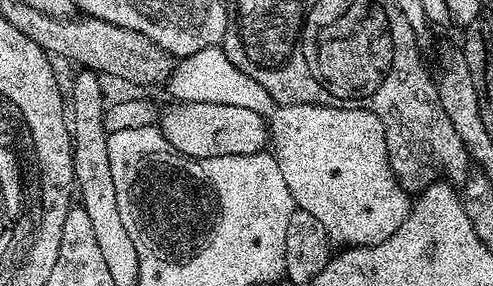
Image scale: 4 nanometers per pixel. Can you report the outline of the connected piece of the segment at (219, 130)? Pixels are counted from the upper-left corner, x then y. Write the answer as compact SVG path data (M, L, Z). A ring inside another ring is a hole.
M172 103L165 113L163 110L158 125L166 140L187 157L250 155L261 152L270 141L270 125L265 114L226 103Z

